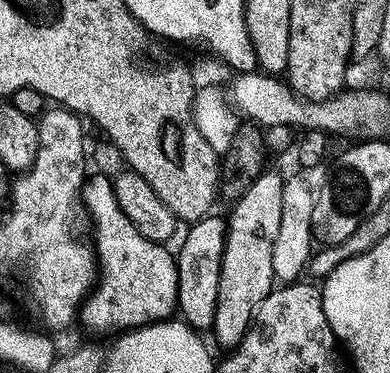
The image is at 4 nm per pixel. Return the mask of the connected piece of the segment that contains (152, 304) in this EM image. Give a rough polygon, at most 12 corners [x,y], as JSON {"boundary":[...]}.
{"boundary":[[93,172],[82,204],[98,280],[80,306],[92,333],[177,312],[176,258]]}

